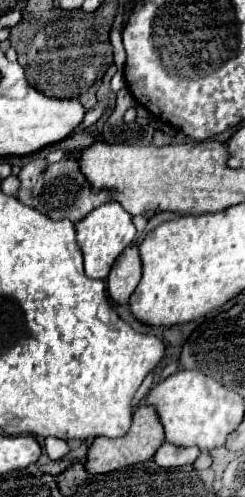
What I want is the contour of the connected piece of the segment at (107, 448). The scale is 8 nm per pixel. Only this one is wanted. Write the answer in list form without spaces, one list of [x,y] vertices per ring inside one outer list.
[[[140,405],[136,407],[136,415],[132,421],[130,431],[124,437],[118,439],[110,439],[110,437],[96,437],[92,447],[88,449],[88,457],[86,457],[86,469],[90,473],[108,473],[108,471],[116,471],[120,467],[132,465],[132,463],[142,463],[154,457],[154,453],[158,451],[158,447],[164,443],[164,429],[162,423],[158,419],[158,413],[152,405]]]

